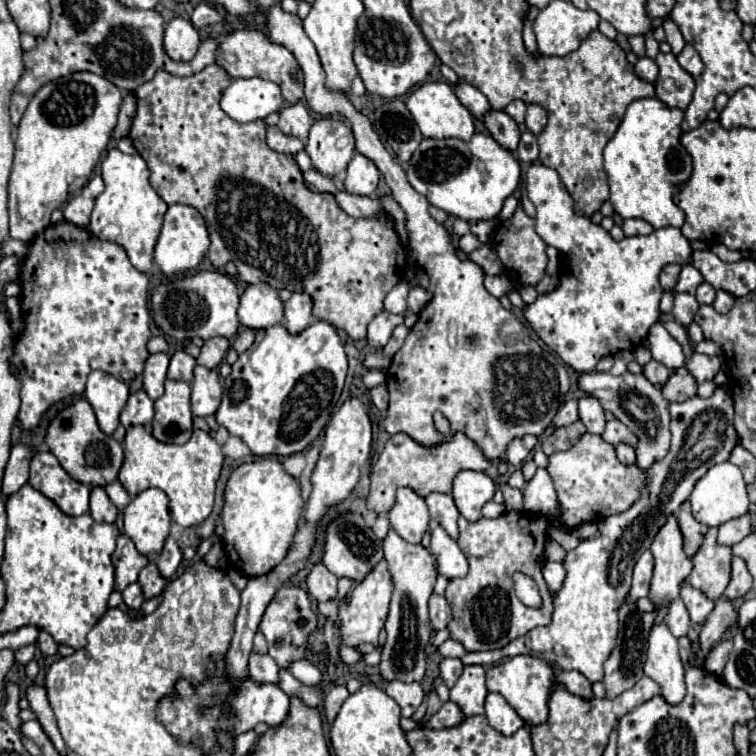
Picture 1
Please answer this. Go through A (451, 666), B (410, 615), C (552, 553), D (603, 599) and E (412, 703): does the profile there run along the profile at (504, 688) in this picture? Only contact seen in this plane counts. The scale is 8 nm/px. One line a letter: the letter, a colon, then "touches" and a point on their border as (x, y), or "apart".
A: apart
B: apart
C: apart
D: touches (521, 654)
E: apart

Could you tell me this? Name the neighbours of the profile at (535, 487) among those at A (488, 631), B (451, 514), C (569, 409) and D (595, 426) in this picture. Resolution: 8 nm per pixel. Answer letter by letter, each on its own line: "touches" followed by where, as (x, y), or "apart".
A: touches (538, 514)
B: apart
C: apart
D: apart

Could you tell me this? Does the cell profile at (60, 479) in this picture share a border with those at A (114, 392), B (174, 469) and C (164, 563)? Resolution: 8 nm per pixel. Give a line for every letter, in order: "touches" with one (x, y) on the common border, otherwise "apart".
A: apart
B: apart
C: apart

